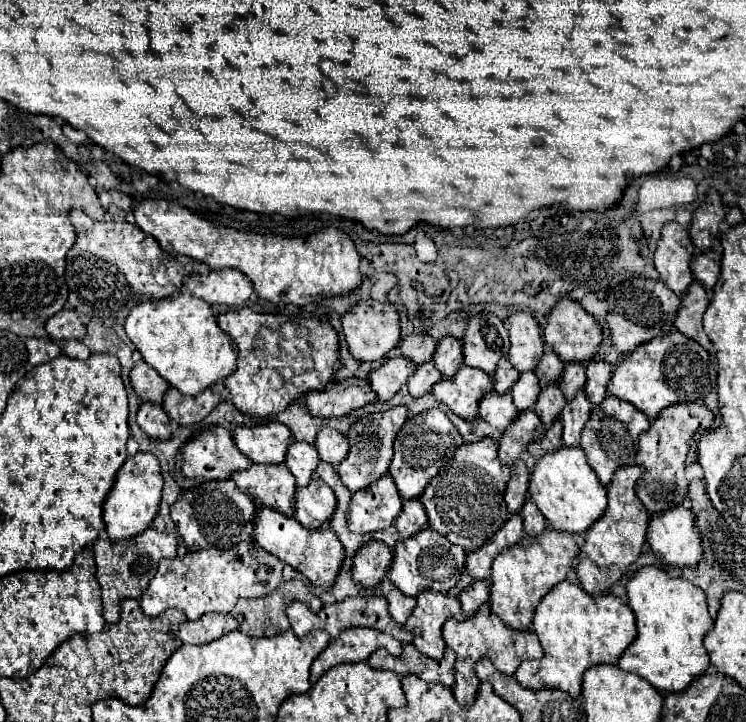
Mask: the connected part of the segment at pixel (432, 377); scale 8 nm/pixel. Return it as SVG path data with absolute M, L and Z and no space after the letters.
M432 361L420 365L414 375L408 379L408 389L412 397L420 397L424 393L428 393L432 389L434 383L438 383L442 379L442 373L434 367Z

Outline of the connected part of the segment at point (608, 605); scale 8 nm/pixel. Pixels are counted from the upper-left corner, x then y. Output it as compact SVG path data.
M562 581L552 587L534 611L532 629L536 631L544 657L540 661L522 661L516 681L526 689L562 689L572 697L580 695L582 673L596 663L616 665L624 649L636 637L632 609L616 595L588 595L582 587Z

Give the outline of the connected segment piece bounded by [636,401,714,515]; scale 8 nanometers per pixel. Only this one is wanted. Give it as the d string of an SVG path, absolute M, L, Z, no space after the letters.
M694 401L674 403L674 405L668 405L668 409L660 411L660 415L652 419L650 429L640 435L636 463L644 467L644 473L636 483L636 495L646 505L650 515L682 503L684 495L688 493L684 461L686 461L690 439L698 429L712 427L712 421L714 421L714 413L706 405L694 403Z

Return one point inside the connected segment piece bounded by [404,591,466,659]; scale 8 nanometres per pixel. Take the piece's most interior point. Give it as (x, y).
(432, 609)

